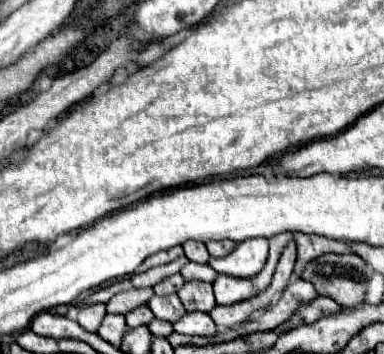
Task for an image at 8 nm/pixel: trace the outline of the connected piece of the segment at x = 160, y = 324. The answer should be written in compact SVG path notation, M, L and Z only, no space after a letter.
M154 318L150 324L148 324L148 328L150 328L150 332L154 334L154 336L168 336L168 334L172 334L172 324L170 322L164 322L164 320L158 320L158 318Z

